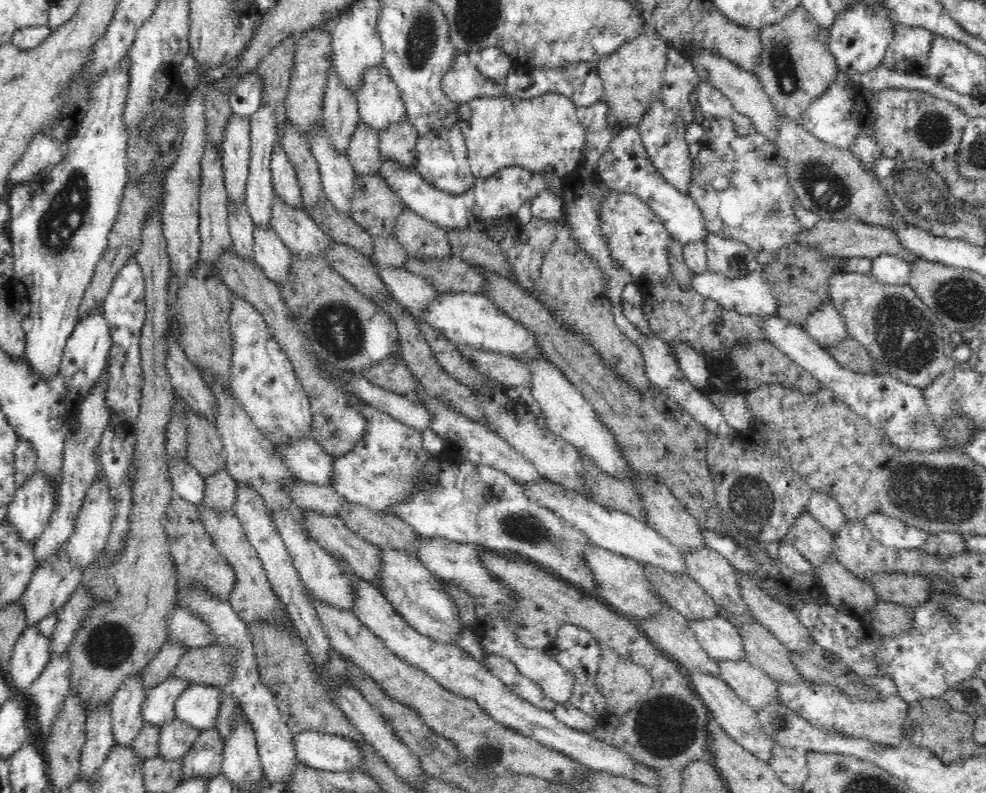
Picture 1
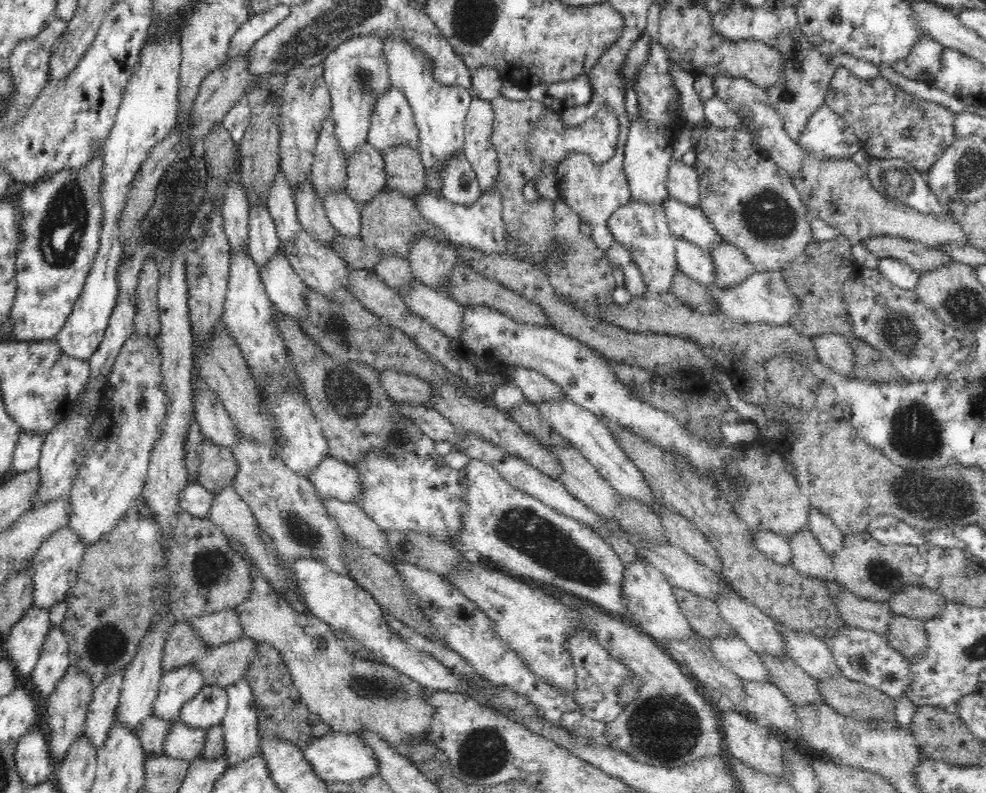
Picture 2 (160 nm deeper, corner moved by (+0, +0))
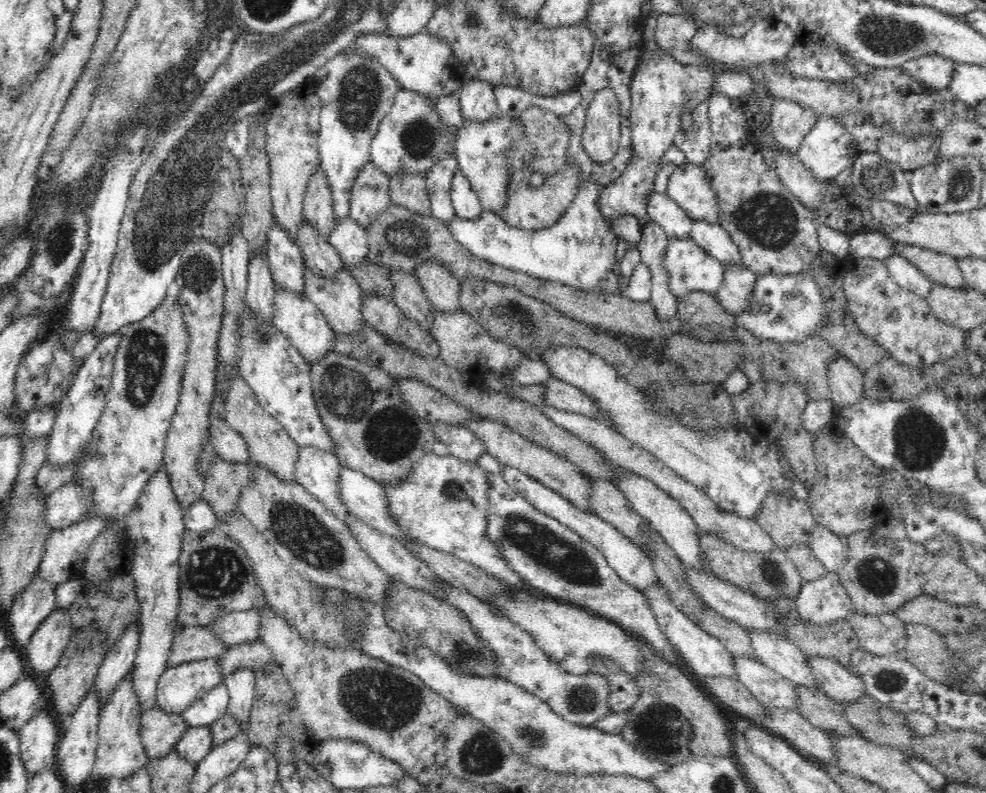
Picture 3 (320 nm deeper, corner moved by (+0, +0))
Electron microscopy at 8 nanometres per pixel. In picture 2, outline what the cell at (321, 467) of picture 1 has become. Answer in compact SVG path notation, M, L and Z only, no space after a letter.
M328 456L324 458L308 479L324 498L335 498L348 504L357 504L362 494L362 481L353 465Z

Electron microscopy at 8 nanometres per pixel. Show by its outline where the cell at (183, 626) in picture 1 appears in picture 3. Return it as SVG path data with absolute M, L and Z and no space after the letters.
M260 609L236 611L220 616L212 623L213 632L227 647L258 640L260 633Z

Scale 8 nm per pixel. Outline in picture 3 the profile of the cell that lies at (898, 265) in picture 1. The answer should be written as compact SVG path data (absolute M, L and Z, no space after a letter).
M900 254L888 256L884 263L886 263L893 280L902 289L911 291L919 298L928 299L928 296L932 293L933 283L916 265L913 265Z

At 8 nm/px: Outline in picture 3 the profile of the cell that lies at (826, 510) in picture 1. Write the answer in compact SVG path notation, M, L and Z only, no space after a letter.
M816 524L814 526L808 545L829 573L837 573L844 566L847 550L846 541L824 525Z

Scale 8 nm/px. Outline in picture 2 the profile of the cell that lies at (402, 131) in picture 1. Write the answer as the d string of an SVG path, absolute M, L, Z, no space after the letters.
M393 147L382 156L388 188L398 190L416 204L427 192L426 170L419 149Z

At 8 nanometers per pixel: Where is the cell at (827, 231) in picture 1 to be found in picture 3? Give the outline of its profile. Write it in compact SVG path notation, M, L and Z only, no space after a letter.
M894 242L894 254L900 254L916 265L928 280L956 290L965 290L967 285L957 263L957 258L919 246Z

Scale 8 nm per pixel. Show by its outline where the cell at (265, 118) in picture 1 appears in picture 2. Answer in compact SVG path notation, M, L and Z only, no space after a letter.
M250 203L249 207L249 255L259 270L262 270L279 250L276 222L267 205Z

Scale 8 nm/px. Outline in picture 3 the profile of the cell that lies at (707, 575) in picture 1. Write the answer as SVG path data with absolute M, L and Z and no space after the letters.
M748 631L757 659L796 687L817 686L808 658L785 636Z

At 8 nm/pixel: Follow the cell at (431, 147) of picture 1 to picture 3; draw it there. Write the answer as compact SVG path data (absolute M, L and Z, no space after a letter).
M461 169L452 180L451 202L455 209L455 216L460 219L476 221L483 214L480 200Z

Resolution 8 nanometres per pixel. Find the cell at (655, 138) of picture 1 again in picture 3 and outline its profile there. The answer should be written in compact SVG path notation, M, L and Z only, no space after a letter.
M686 163L670 174L667 196L694 221L719 223L719 206L703 166Z

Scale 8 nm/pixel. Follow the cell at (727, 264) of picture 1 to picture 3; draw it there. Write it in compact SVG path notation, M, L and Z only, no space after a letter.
M743 263L726 265L724 281L716 296L728 314L736 317L750 308L757 276L755 272L743 266Z

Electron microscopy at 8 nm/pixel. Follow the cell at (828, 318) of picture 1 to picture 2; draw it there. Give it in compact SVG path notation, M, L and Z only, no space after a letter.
M830 332L820 336L812 337L817 358L822 364L838 374L853 378L854 353L850 342L841 334Z

